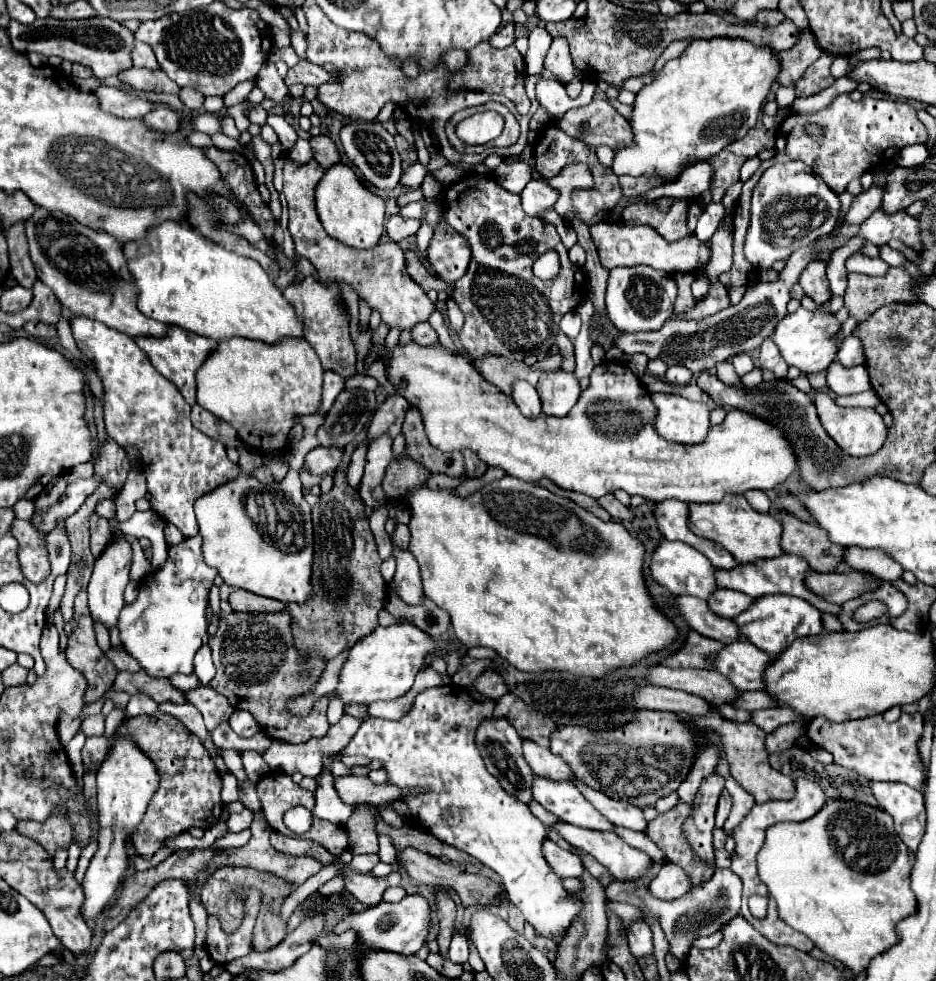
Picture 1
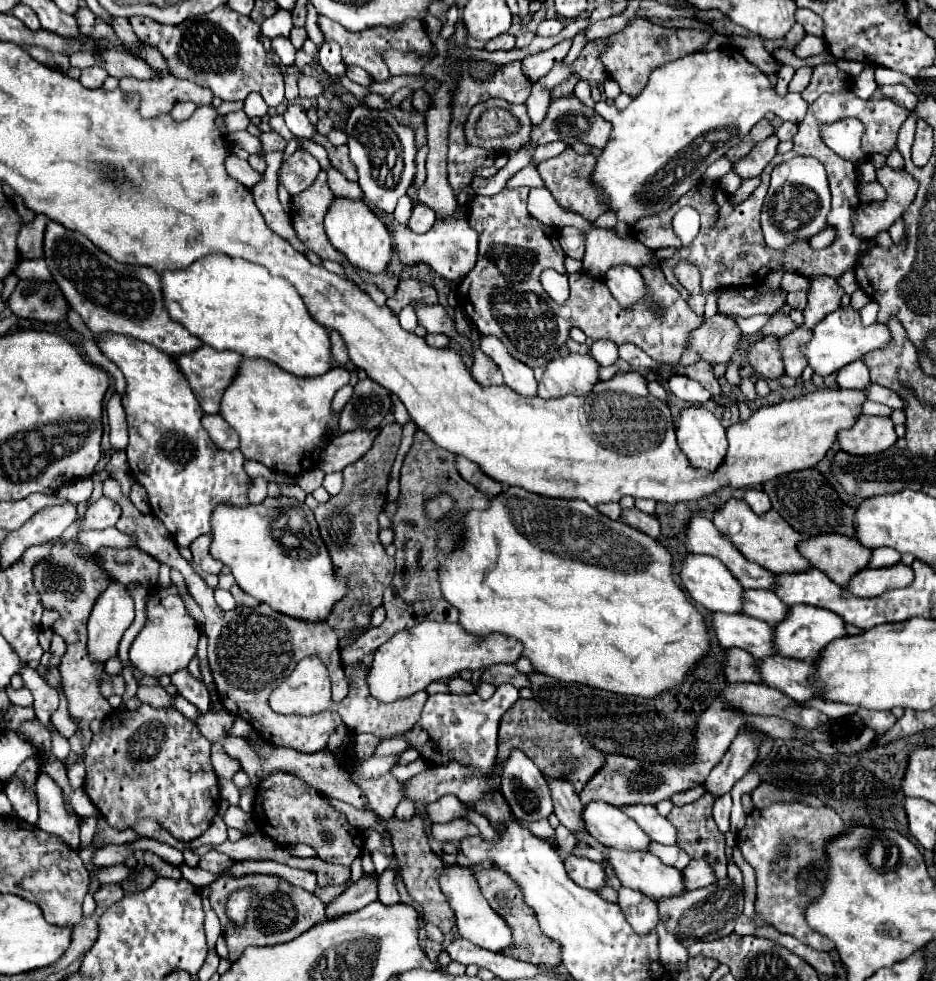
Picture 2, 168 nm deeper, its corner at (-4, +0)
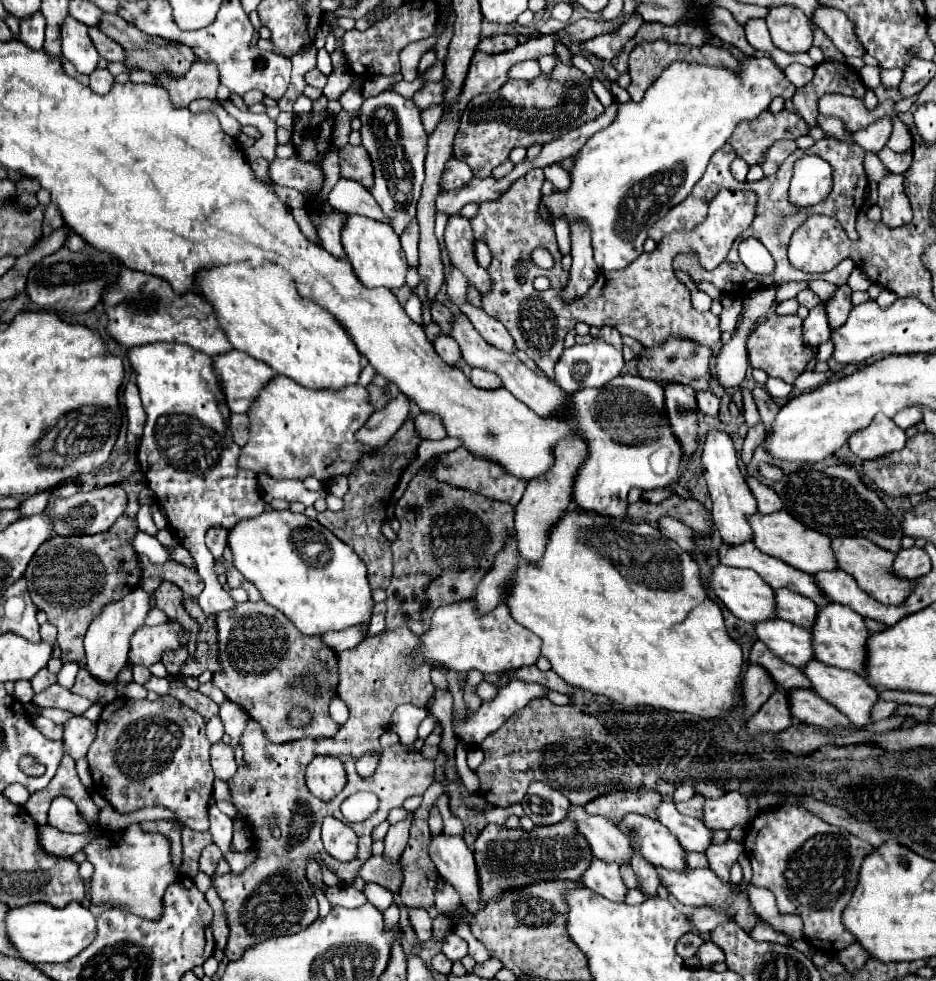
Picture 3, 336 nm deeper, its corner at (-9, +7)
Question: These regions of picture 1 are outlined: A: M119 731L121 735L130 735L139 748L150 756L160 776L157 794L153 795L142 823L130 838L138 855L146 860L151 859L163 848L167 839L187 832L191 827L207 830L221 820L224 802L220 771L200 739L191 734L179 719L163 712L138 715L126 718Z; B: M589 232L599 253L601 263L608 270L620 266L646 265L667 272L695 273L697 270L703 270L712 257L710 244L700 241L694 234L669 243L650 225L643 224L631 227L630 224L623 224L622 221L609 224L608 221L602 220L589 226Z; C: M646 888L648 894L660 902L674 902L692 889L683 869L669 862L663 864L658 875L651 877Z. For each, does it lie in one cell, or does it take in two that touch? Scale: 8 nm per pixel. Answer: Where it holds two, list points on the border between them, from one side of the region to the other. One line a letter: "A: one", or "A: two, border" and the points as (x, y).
A: one
B: one
C: one

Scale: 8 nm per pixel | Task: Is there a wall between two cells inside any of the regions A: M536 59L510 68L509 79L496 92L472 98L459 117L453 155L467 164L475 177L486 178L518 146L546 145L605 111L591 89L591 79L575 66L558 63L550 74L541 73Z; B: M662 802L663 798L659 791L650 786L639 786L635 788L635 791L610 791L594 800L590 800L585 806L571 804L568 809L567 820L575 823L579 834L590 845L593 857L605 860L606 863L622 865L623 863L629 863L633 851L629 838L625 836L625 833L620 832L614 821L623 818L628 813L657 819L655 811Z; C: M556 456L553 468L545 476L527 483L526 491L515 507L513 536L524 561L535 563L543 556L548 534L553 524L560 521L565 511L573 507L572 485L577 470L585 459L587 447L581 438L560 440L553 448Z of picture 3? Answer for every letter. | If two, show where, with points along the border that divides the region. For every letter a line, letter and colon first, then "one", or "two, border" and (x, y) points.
A: two, border (541, 74), (534, 79), (509, 79)
B: two, border (584, 806), (589, 813), (603, 815), (613, 822)
C: one

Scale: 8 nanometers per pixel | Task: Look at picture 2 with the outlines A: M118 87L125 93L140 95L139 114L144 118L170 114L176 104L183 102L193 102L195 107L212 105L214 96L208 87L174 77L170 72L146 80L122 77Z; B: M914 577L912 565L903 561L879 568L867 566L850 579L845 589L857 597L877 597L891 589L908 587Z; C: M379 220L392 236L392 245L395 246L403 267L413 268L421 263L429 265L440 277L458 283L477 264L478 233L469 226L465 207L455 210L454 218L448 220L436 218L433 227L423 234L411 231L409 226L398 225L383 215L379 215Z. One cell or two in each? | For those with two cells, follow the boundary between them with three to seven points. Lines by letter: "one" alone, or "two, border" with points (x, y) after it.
A: one
B: one
C: one

